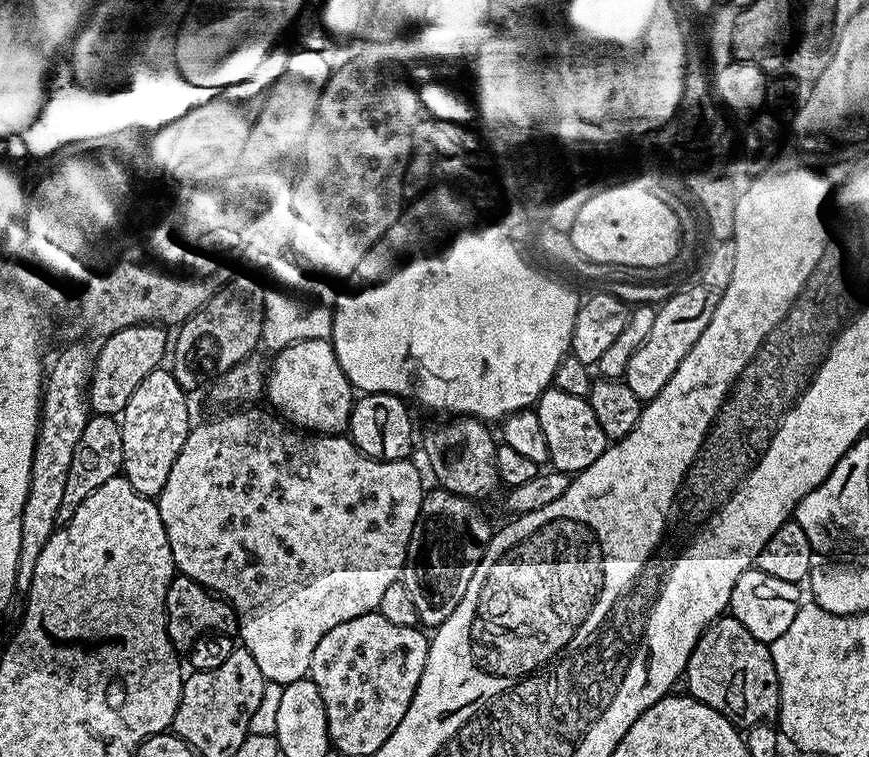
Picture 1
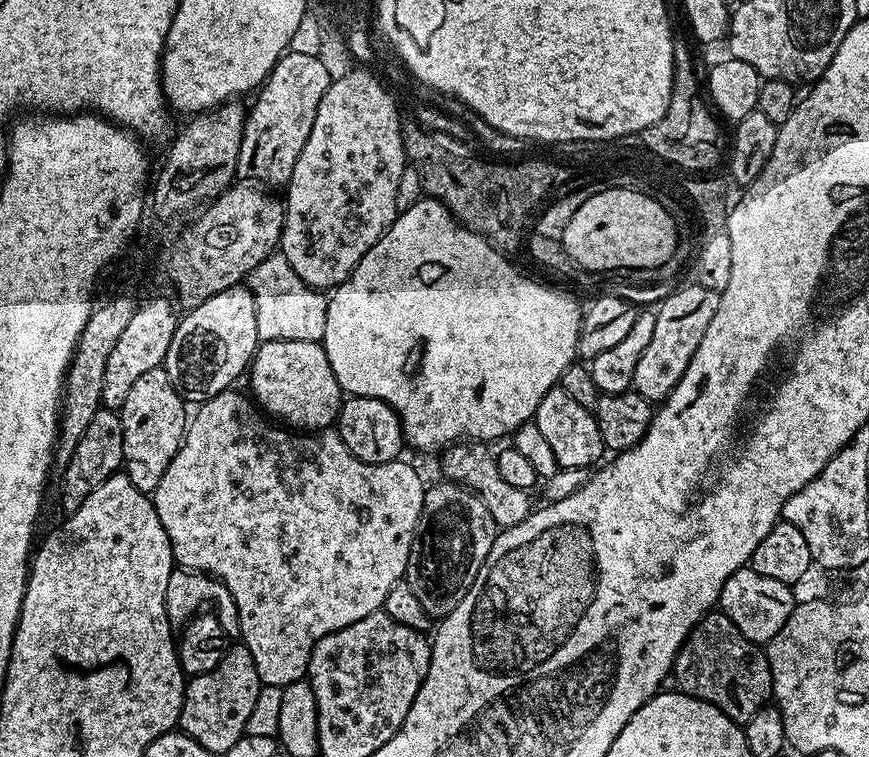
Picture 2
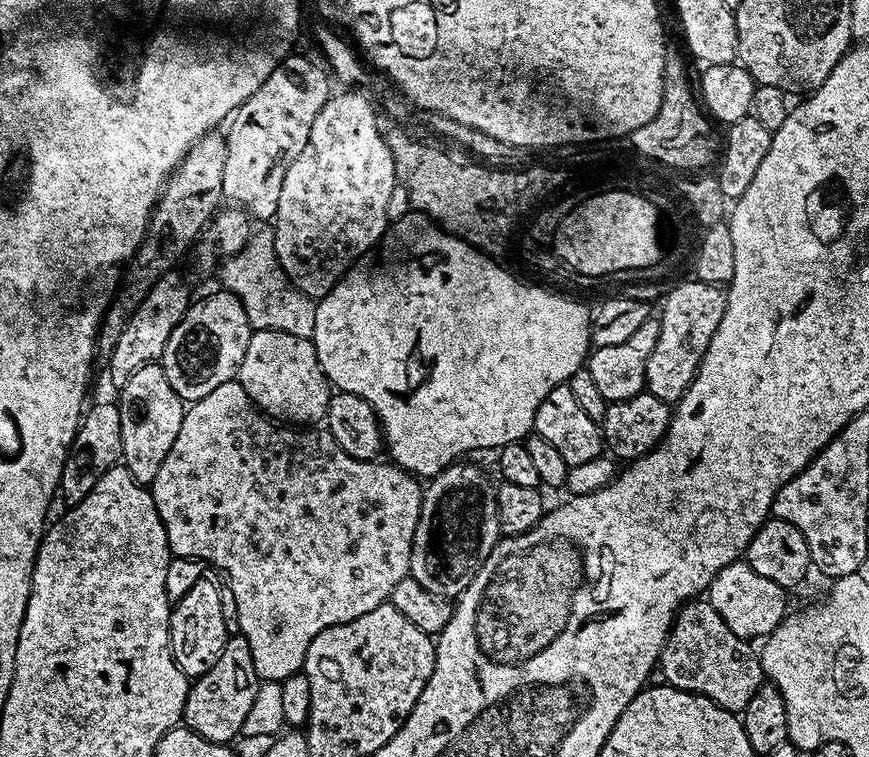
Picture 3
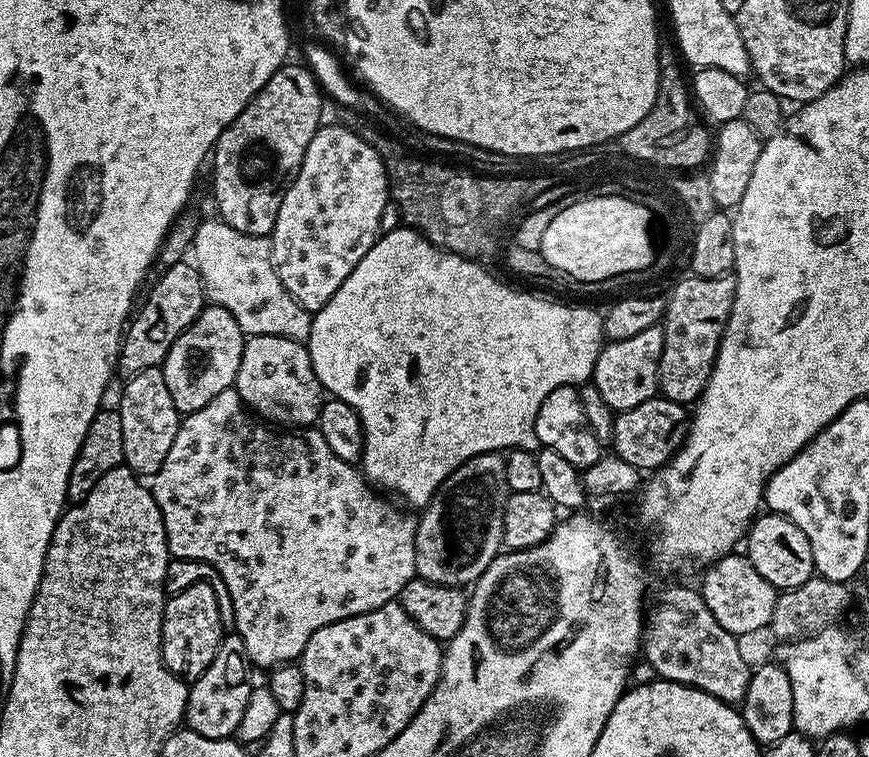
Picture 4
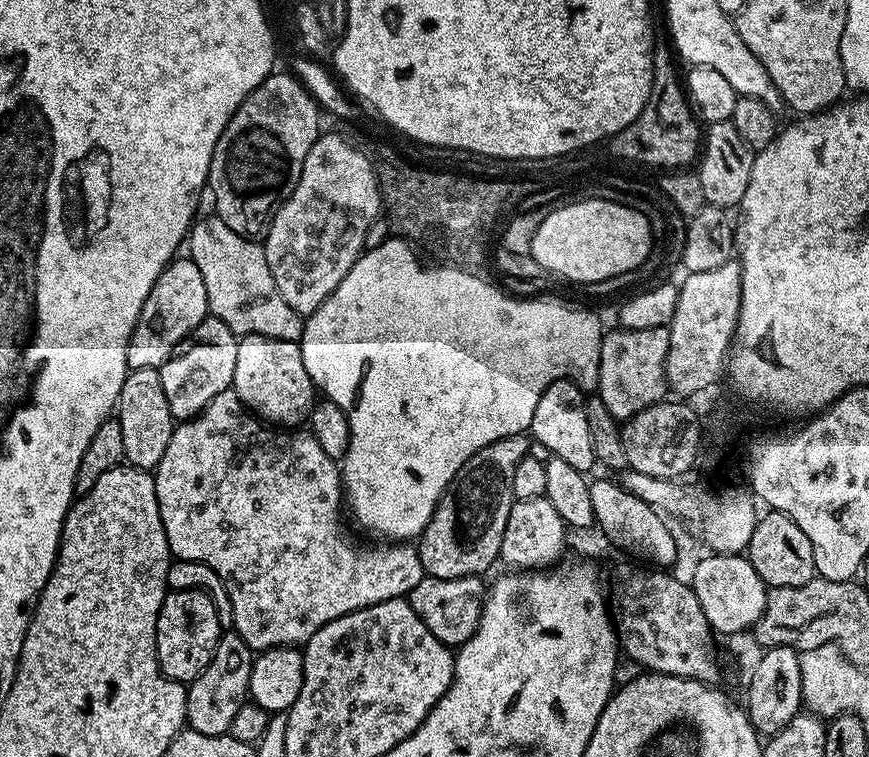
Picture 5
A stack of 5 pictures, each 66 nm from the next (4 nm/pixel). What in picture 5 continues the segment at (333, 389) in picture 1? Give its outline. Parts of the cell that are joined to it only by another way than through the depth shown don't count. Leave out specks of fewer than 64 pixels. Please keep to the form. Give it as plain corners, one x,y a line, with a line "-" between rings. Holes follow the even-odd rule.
245,336
238,346
238,362
234,362
232,388
244,403
245,409
251,410
259,419
272,426
283,426
292,430
309,419
312,406
318,399
318,389
312,383
310,374
306,374
306,362
302,362
302,350
295,340
275,340
269,336

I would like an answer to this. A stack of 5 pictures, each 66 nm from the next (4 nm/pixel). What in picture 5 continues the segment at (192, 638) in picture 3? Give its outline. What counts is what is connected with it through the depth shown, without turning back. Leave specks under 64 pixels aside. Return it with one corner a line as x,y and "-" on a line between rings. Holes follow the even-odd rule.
197,588
181,592
169,590
164,595
156,627
156,657
162,674
179,684
191,684
208,668
221,635
218,610
214,610
214,602
209,596

